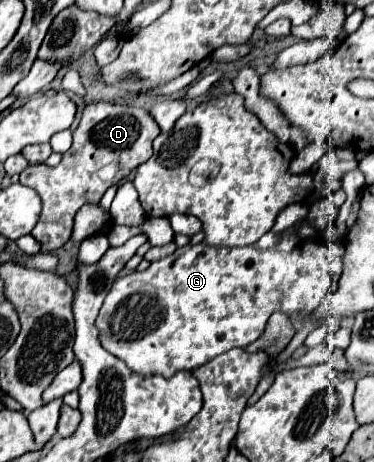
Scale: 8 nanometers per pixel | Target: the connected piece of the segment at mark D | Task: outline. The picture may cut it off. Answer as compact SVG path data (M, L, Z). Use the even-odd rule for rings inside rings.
M93 102L93 104L85 106L81 122L73 130L73 146L63 154L63 160L57 166L45 166L45 164L31 166L29 164L23 170L23 174L19 176L19 182L29 186L29 188L35 188L37 194L41 196L41 202L43 202L41 218L39 218L37 226L31 232L35 236L35 240L41 244L43 252L57 250L69 240L71 228L73 228L73 216L85 202L99 202L103 192L111 184L117 184L133 168L137 168L139 164L147 162L151 158L151 154L153 154L151 142L153 142L153 138L157 134L159 134L159 126L157 126L157 122L151 118L151 114L147 110L135 108L135 106L117 106L117 104L107 104L107 102ZM105 166L113 168L115 174L111 174L109 168L105 168Z

